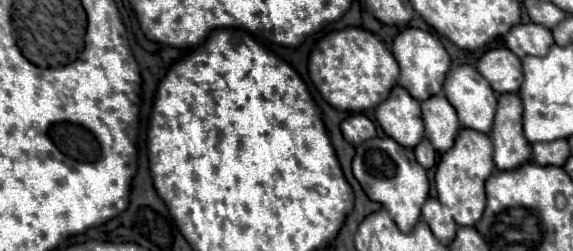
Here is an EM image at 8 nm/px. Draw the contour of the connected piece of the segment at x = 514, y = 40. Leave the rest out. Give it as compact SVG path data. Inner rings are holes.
M525 23L525 25L515 25L505 35L505 43L517 57L545 55L553 43L553 35L543 25Z

